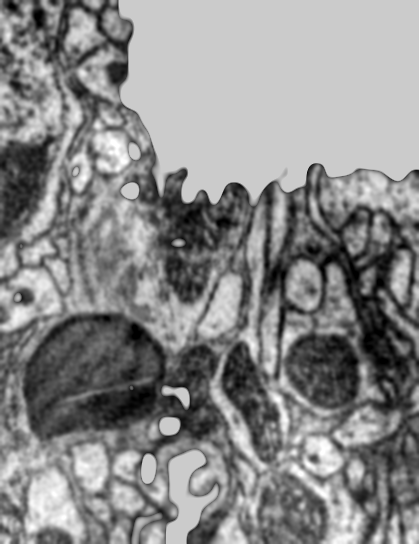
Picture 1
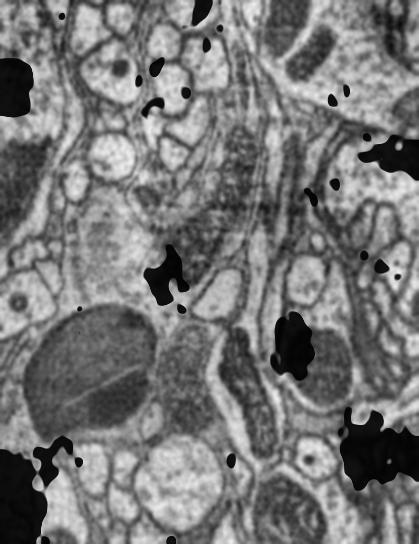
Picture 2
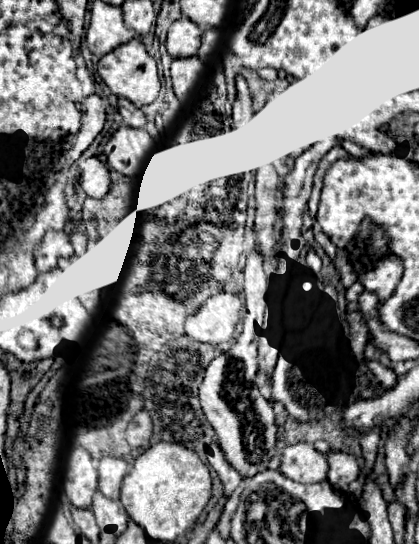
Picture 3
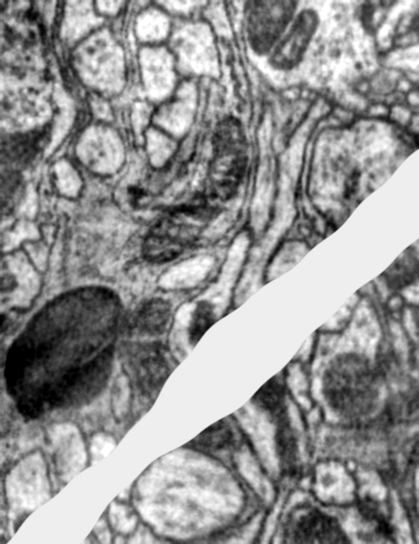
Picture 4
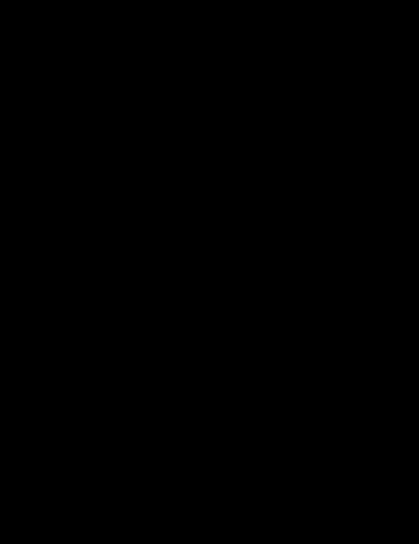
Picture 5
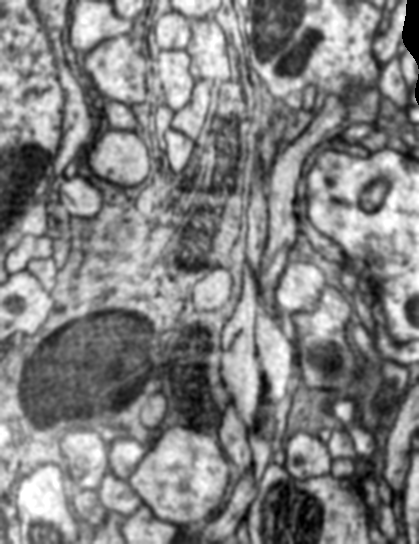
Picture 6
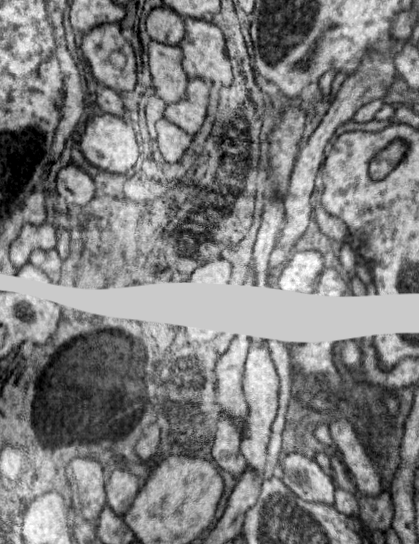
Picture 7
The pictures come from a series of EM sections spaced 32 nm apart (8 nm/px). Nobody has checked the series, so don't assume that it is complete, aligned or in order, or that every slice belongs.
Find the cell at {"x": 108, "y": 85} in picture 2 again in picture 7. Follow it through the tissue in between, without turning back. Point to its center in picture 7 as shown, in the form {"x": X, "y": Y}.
{"x": 113, "y": 59}

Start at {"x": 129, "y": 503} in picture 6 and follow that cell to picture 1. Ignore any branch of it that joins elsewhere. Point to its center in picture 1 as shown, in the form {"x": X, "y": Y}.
{"x": 127, "y": 499}

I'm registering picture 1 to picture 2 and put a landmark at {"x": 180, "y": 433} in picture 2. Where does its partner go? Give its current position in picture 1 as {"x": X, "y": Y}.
{"x": 187, "y": 436}

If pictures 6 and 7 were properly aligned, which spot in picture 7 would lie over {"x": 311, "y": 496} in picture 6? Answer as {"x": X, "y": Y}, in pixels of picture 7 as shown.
{"x": 315, "y": 519}

